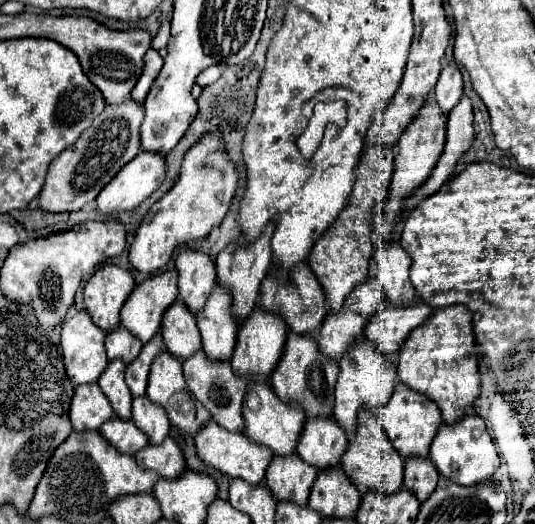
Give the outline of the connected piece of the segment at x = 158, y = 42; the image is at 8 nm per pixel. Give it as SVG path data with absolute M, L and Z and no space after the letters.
M169 22L161 24L159 32L155 34L155 38L153 38L153 42L151 42L151 48L159 52L161 48L165 48L165 46L167 46L167 42L169 42Z

